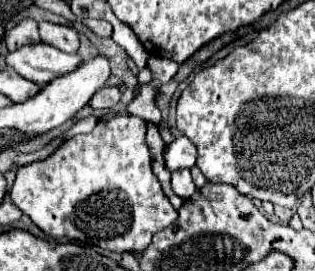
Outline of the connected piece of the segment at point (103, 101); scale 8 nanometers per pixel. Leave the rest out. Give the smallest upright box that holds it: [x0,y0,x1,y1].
[87,86,121,110]

